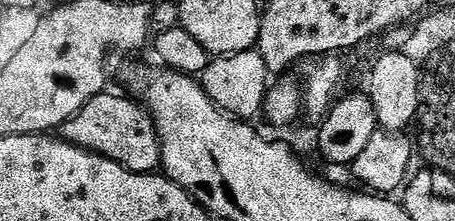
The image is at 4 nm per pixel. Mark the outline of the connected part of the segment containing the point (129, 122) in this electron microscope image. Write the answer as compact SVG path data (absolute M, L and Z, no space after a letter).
M102 93L96 95L91 101L87 101L87 105L83 105L83 109L79 109L79 113L75 113L75 117L71 117L59 129L60 138L66 143L73 143L77 147L94 151L96 155L107 157L140 175L156 172L161 167L161 142L157 136L157 126L152 115L136 98L124 99L121 95L109 94Z

